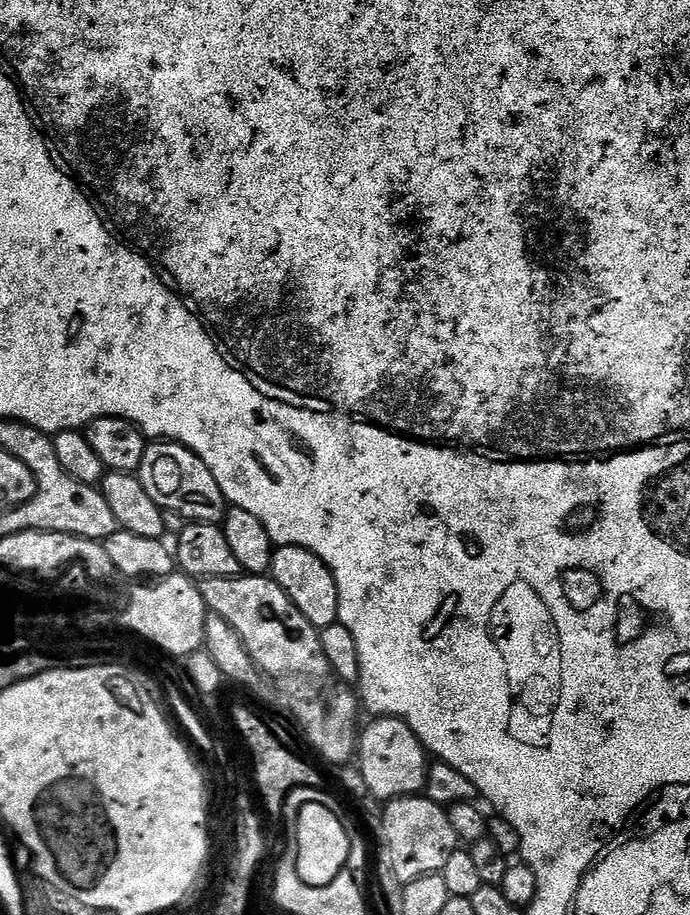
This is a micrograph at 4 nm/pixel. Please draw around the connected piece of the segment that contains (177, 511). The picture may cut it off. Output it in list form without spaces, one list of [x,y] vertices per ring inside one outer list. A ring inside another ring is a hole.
[[[152,442],[142,454],[142,466],[138,473],[142,486],[156,505],[165,513],[185,516],[183,519],[197,524],[220,524],[224,519],[226,501],[214,474],[183,444]]]

